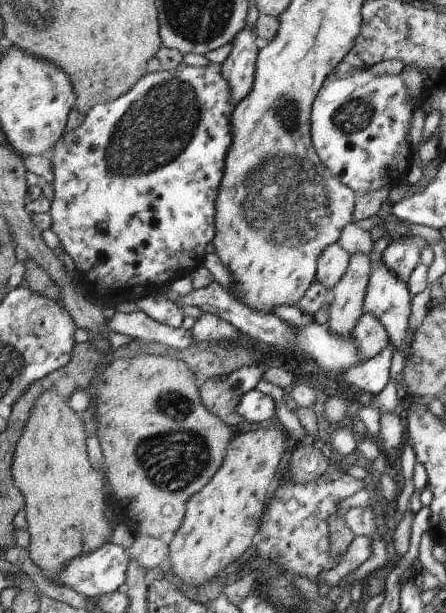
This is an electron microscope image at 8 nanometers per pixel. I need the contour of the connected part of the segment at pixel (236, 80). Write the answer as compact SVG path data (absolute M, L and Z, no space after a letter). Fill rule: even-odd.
M254 25L246 27L238 34L229 57L219 66L222 76L229 84L234 106L249 92L255 77L255 64L260 46Z

